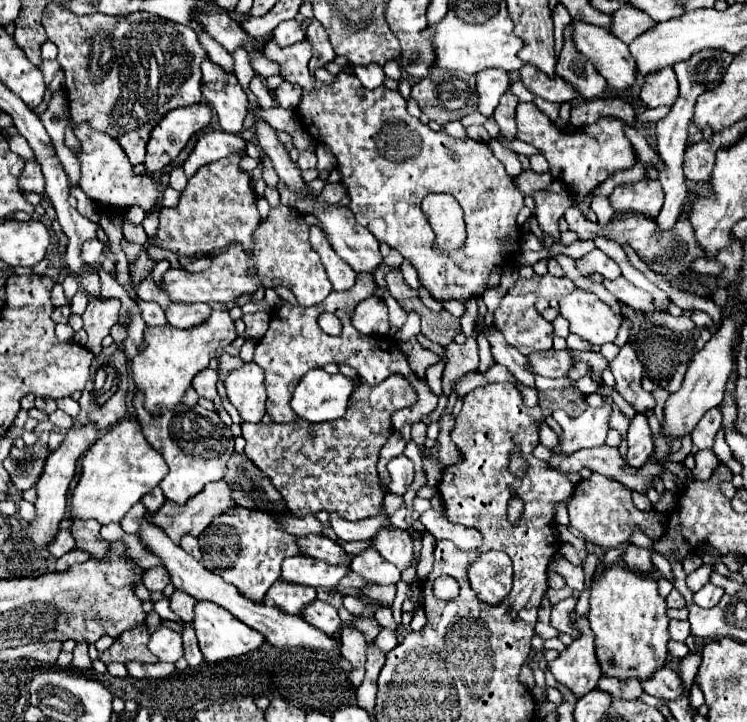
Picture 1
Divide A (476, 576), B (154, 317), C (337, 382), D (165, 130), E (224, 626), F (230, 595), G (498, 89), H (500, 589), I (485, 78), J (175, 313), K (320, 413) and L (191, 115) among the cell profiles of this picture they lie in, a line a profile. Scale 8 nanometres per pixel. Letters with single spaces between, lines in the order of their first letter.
A H
B
C K
D L
E
F
G I
J

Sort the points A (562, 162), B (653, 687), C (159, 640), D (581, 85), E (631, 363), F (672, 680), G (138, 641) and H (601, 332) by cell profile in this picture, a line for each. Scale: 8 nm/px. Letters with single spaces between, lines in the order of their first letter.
A
B F
C
D
E
G
H

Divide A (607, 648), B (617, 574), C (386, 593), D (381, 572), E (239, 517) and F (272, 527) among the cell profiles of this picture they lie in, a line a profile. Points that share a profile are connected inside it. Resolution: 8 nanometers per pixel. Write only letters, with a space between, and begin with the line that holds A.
A B
C
D
E F

